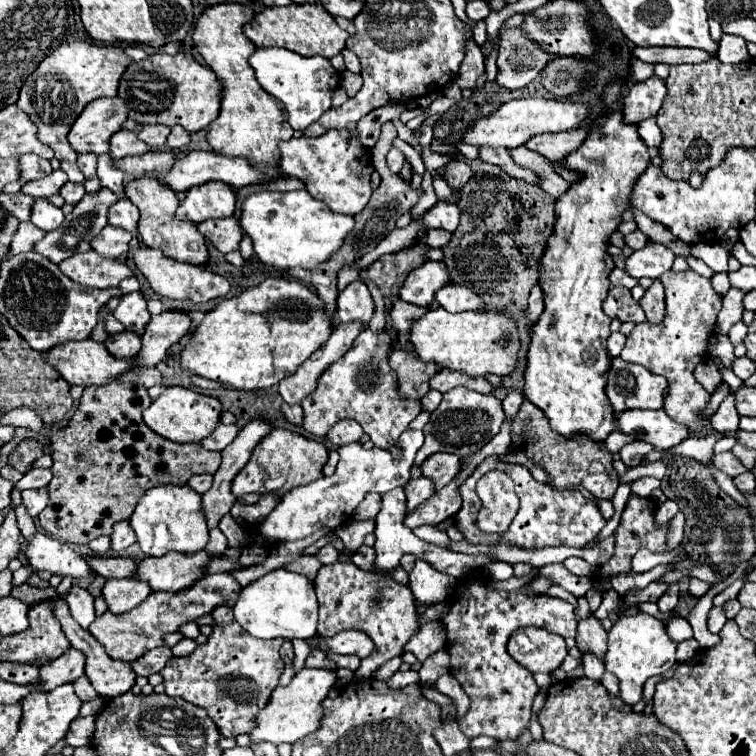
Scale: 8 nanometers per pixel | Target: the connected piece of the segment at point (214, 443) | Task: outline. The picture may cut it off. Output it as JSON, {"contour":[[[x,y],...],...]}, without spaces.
{"contour":[[[219,424],[219,426],[213,430],[213,434],[209,434],[209,438],[205,438],[205,440],[201,442],[201,446],[203,446],[205,450],[221,452],[223,448],[227,448],[227,446],[235,440],[235,436],[237,436],[237,426],[235,426],[235,424],[229,424],[229,426]]]}

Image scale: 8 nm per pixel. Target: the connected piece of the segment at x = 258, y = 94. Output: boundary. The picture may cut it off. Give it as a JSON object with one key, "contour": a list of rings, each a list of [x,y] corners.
{"contour":[[[223,2],[209,6],[195,22],[193,44],[197,52],[203,56],[205,64],[219,76],[223,82],[221,94],[221,112],[213,124],[209,124],[207,140],[217,154],[223,156],[245,156],[253,166],[263,172],[277,174],[277,158],[279,158],[279,140],[289,140],[293,136],[293,128],[285,118],[285,108],[277,98],[265,94],[259,82],[255,80],[255,72],[249,66],[249,56],[255,52],[255,44],[249,42],[243,34],[243,26],[251,22],[255,12],[249,6],[237,2]]]}

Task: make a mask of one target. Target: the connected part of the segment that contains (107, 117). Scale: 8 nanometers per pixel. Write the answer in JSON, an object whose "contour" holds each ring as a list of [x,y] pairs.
{"contour":[[[115,98],[93,100],[85,106],[83,114],[75,120],[69,132],[69,142],[77,154],[105,154],[109,152],[109,138],[121,130],[121,124],[127,120],[129,108]]]}

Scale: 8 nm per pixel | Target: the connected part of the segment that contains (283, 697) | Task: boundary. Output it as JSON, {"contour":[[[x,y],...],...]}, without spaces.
{"contour":[[[305,668],[305,670],[297,672],[295,678],[287,686],[277,686],[273,690],[271,702],[265,706],[265,710],[261,710],[261,714],[257,714],[255,728],[249,732],[251,746],[257,746],[261,742],[271,742],[275,746],[279,746],[283,742],[295,744],[297,740],[301,740],[307,734],[321,728],[321,718],[323,718],[321,702],[327,698],[327,692],[331,690],[331,684],[335,682],[335,678],[337,676],[331,670]]]}

